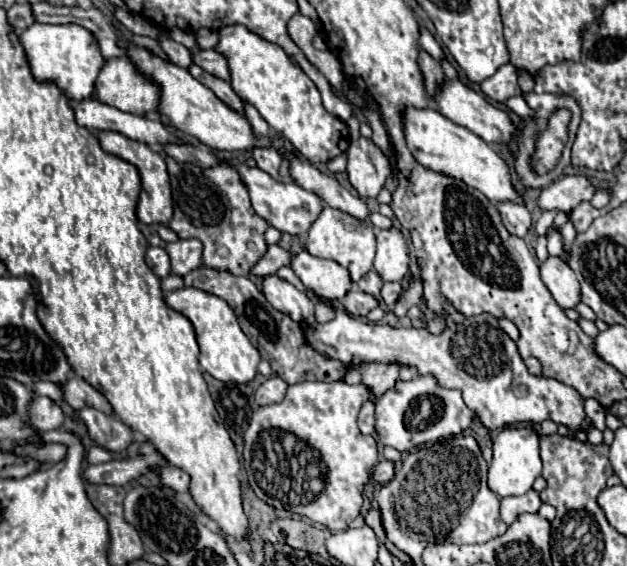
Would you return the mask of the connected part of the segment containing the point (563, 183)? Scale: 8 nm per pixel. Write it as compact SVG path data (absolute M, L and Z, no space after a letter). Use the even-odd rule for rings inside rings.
M564 175L540 193L538 205L542 211L556 209L570 213L582 201L590 201L594 191L596 185L586 175Z

